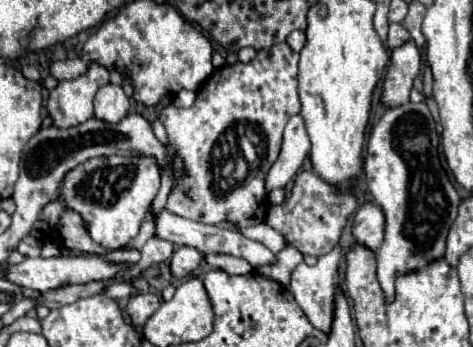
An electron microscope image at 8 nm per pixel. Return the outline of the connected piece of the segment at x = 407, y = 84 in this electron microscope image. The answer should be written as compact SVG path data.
M413 40L391 52L391 64L387 68L381 92L381 104L385 108L403 106L409 102L413 80L419 74L421 56Z

